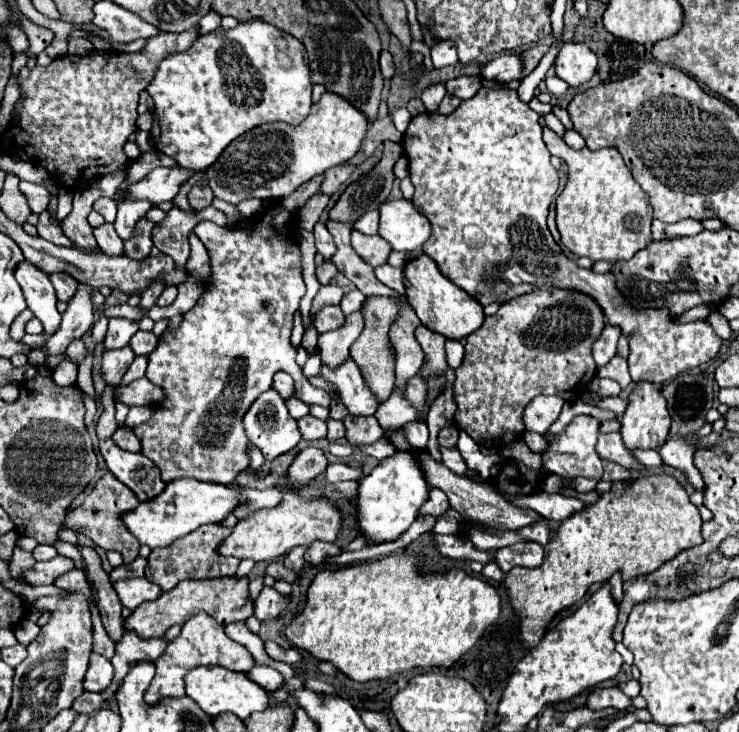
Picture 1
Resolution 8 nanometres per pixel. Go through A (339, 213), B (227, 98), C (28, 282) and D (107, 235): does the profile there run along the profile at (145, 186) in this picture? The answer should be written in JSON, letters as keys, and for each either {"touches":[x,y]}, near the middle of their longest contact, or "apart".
{"A":"apart","B":{"touches":[187,168]},"C":"apart","D":"apart"}

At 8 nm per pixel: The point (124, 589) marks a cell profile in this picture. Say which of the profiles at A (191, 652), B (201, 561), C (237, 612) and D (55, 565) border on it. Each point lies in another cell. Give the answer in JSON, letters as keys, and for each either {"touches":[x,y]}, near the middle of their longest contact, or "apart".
{"A":"apart","B":{"touches":[153,583]},"C":{"touches":[147,601]},"D":"apart"}

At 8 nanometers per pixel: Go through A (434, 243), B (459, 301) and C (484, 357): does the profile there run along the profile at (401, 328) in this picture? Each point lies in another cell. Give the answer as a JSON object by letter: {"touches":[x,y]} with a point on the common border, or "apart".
{"A":"apart","B":{"touches":[413,311]},"C":"apart"}

